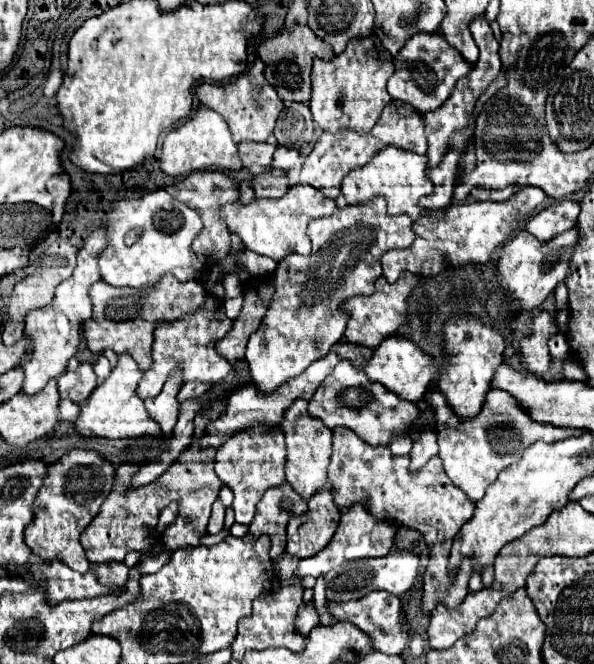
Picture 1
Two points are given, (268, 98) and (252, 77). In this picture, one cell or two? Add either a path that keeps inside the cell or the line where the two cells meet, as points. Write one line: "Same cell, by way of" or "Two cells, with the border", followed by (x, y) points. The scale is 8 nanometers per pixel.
Same cell, by way of (263, 97)

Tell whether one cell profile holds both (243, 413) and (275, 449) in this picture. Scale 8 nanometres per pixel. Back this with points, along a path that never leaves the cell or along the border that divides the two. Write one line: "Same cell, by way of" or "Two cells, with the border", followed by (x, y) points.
Two cells, with the border (217, 449), (238, 431), (256, 427), (256, 425), (278, 426)

